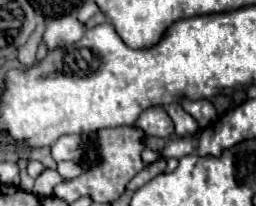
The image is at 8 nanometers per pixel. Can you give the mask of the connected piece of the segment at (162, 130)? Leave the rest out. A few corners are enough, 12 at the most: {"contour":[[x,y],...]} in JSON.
{"contour":[[164,108],[144,110],[132,128],[170,138],[174,124]]}

